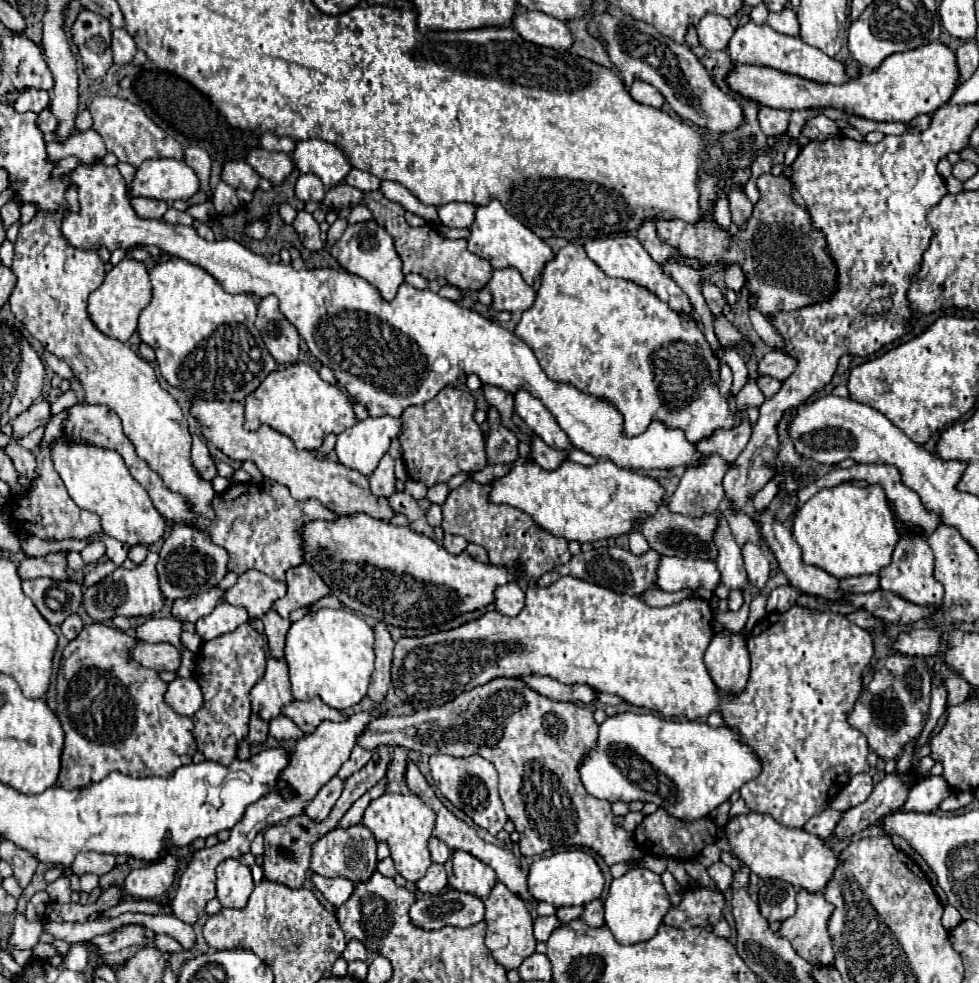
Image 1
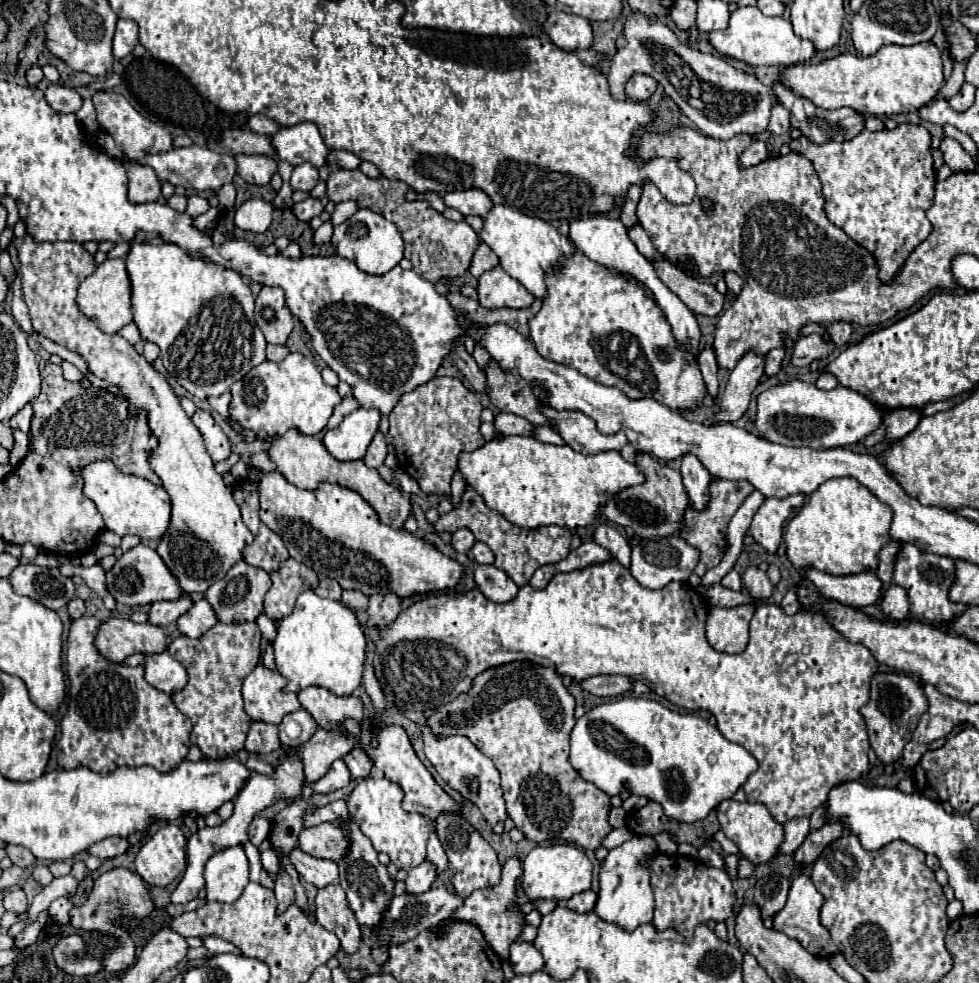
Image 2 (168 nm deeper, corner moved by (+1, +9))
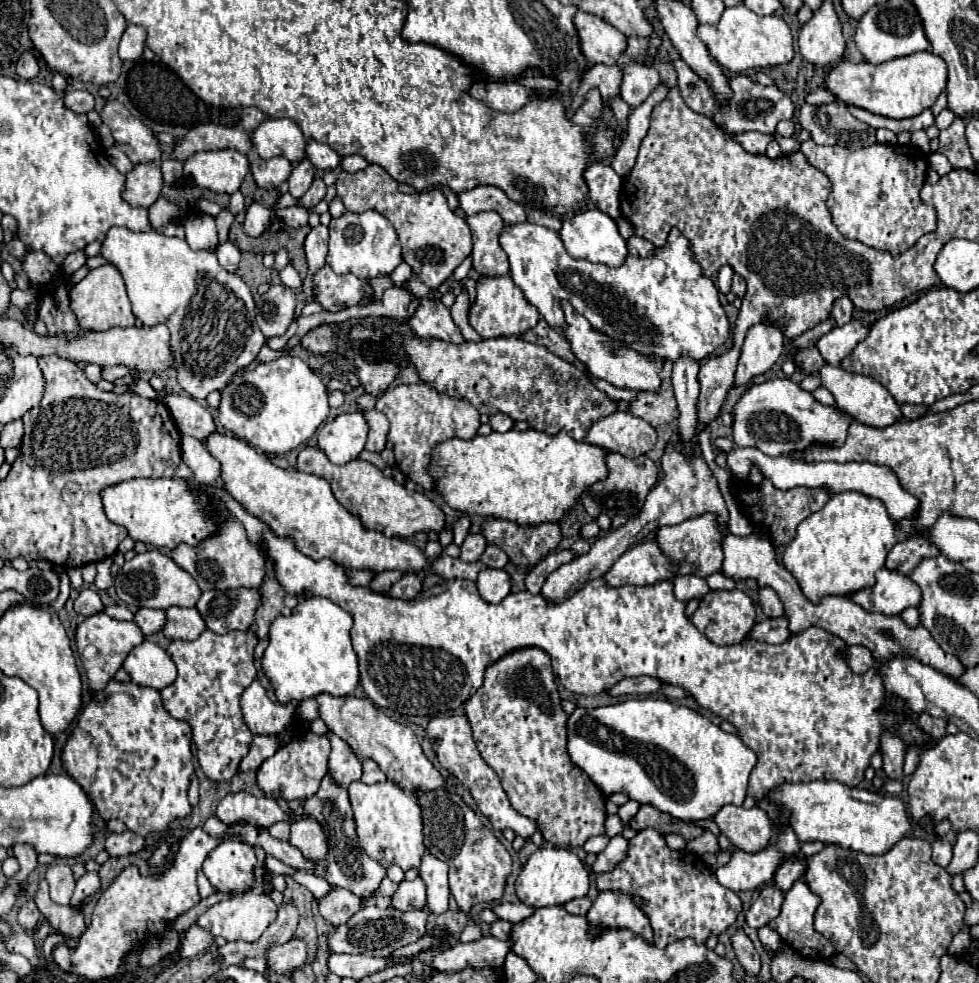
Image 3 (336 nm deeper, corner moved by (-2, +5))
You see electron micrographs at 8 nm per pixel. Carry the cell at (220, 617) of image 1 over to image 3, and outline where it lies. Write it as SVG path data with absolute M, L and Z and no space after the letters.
M168 607L166 609L166 623L162 627L162 633L168 639L196 639L206 629L200 613L196 607L184 609L184 607Z

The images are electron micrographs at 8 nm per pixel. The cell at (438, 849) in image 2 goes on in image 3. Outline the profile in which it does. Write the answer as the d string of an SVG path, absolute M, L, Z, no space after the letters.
M430 853L422 857L420 865L420 879L426 883L426 909L434 915L440 915L448 911L448 899L450 899L450 889L448 889L448 865Z

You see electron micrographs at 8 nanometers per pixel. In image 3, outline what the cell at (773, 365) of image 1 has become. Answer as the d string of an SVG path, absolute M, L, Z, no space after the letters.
M852 319L850 323L832 329L832 333L826 333L824 337L820 337L820 341L816 343L820 355L826 359L828 365L840 365L842 359L852 353L852 349L868 335L870 325Z

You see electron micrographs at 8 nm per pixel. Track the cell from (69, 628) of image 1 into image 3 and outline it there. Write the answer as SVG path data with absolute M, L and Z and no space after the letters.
M84 589L76 599L74 599L74 609L76 613L84 615L84 617L90 617L94 613L100 613L104 611L104 603L100 599L100 595L92 589Z

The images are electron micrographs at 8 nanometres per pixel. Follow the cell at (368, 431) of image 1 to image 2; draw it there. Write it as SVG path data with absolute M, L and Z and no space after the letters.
M355 409L349 413L339 427L325 433L327 451L339 461L357 461L367 453L369 443L379 431L381 413L377 409Z

